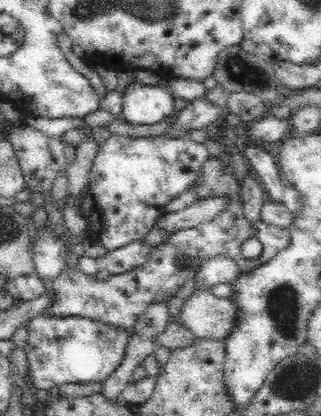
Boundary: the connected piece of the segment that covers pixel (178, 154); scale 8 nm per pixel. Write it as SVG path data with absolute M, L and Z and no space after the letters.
M166 134L154 137L110 135L99 148L94 163L90 166L86 188L74 199L78 203L73 203L88 223L88 237L100 241L108 251L140 240L165 214L164 206L174 196L193 186L196 177L201 173L202 163L209 158L204 143L192 141L187 136L172 138Z

